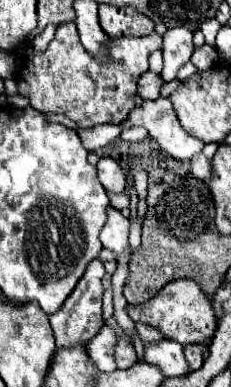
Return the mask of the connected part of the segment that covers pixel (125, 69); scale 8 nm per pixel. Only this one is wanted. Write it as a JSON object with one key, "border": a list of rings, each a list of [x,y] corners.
{"border":[[[63,23],[57,27],[47,51],[33,55],[17,75],[19,95],[25,95],[33,109],[41,113],[61,113],[73,119],[81,129],[91,129],[101,123],[119,125],[127,119],[135,107],[133,97],[137,93],[137,79],[149,69],[149,55],[161,49],[161,35],[123,37],[111,39],[109,63],[99,65],[79,43],[75,23]]]}

